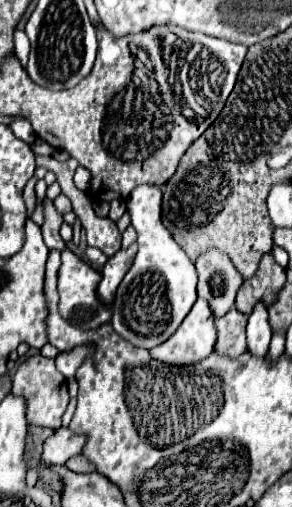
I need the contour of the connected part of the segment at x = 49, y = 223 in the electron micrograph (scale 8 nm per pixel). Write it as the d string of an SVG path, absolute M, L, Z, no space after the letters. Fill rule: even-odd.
M45 197L44 199L44 223L41 226L43 239L47 247L62 251L66 248L66 243L59 234L60 226L63 223L63 217L55 209L53 202Z

